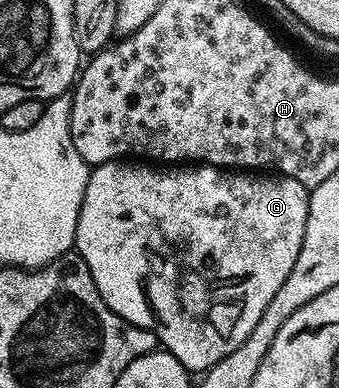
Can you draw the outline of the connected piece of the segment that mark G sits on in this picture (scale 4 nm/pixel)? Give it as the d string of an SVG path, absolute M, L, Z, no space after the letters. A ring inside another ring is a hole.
M120 159L94 166L87 174L87 186L77 219L74 248L79 256L85 259L93 275L93 283L97 283L97 291L101 299L105 299L109 308L118 317L137 327L152 329L158 344L168 353L172 353L188 371L211 369L221 359L225 359L225 355L237 351L237 347L241 347L245 339L249 339L253 327L257 327L257 319L261 319L261 311L269 307L269 299L273 299L273 295L277 295L277 291L281 288L281 283L289 279L289 271L293 271L293 263L297 263L297 255L301 251L307 222L308 186L292 177L282 175L254 177L251 173L254 172L232 171L227 167L202 163L183 163L178 167L156 167L151 163L136 163L131 159Z

